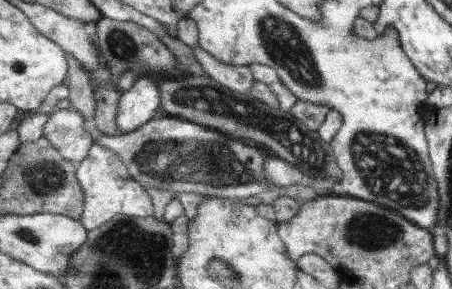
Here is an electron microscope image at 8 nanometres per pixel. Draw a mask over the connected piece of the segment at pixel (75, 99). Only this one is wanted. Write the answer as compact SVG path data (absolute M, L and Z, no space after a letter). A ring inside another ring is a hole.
M66 54L68 61L68 96L71 108L76 109L85 120L95 115L94 89L90 75L72 55Z

